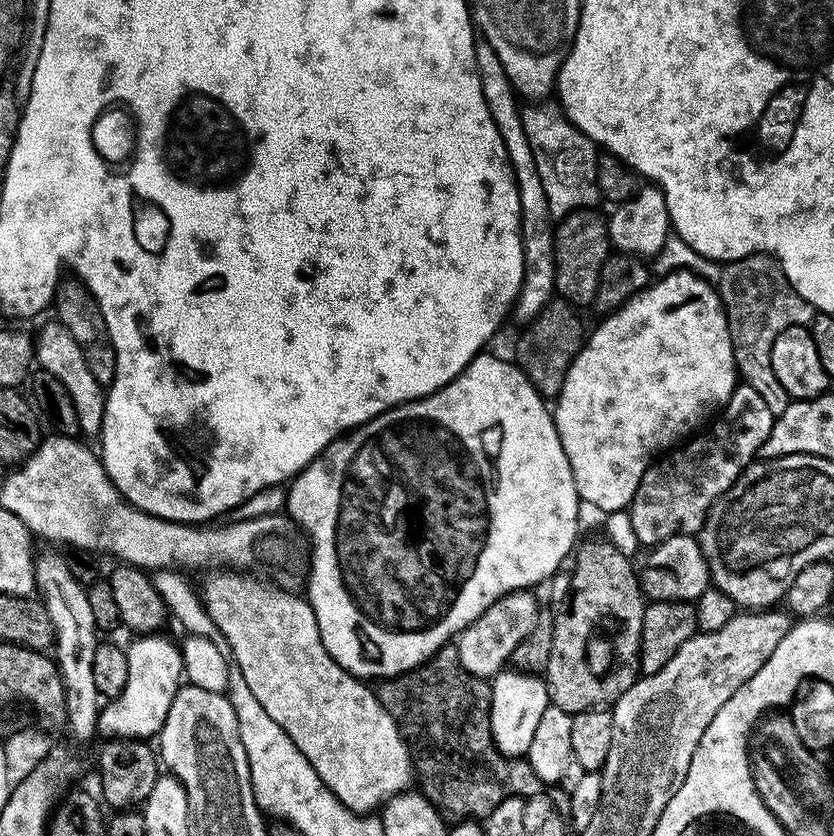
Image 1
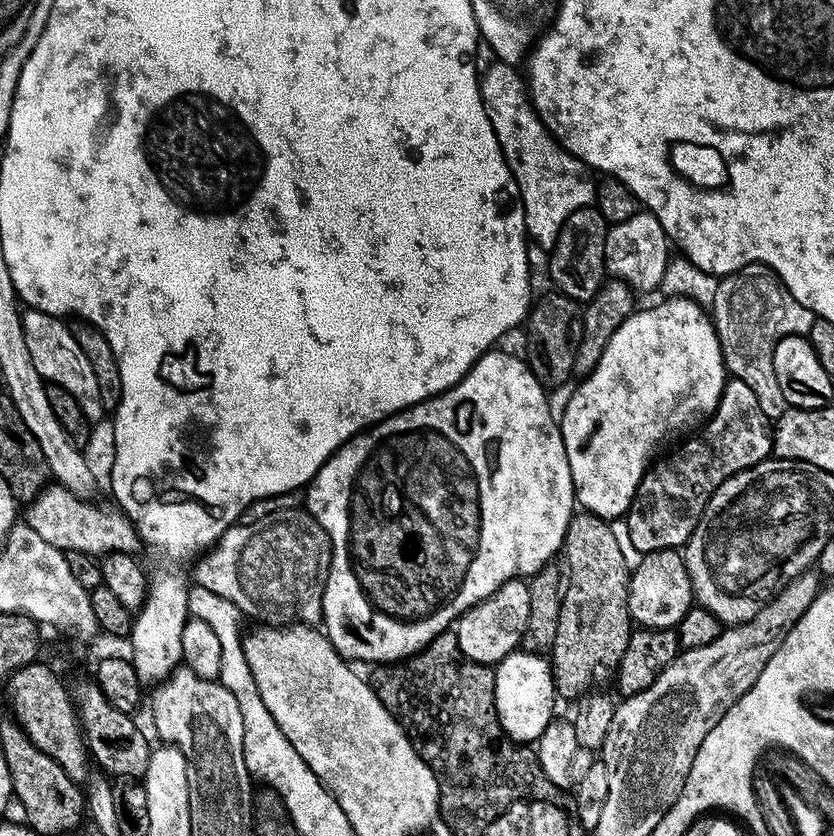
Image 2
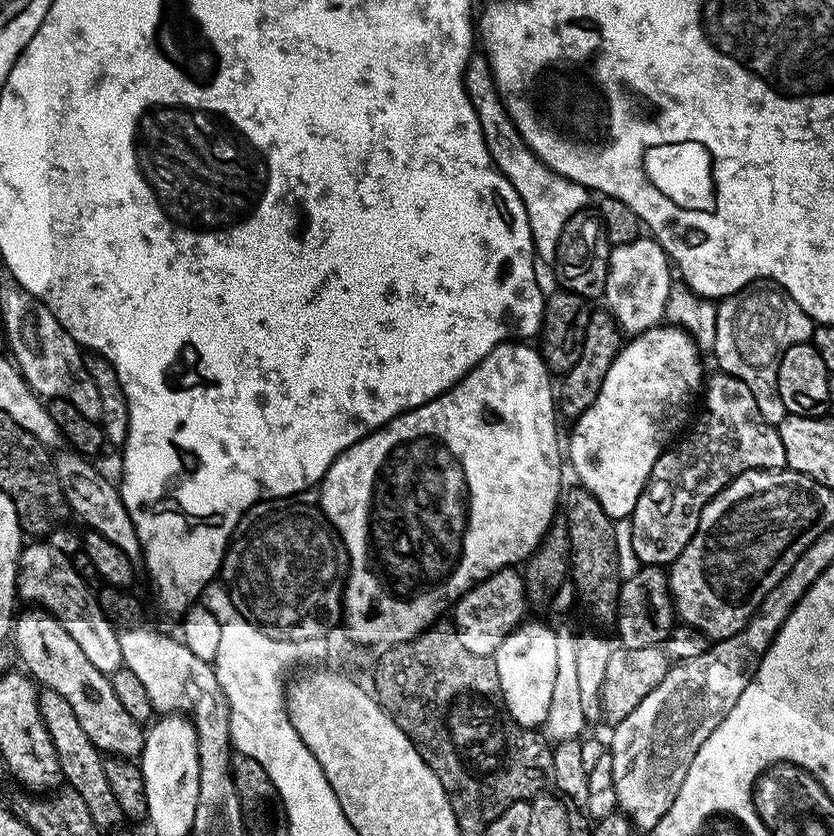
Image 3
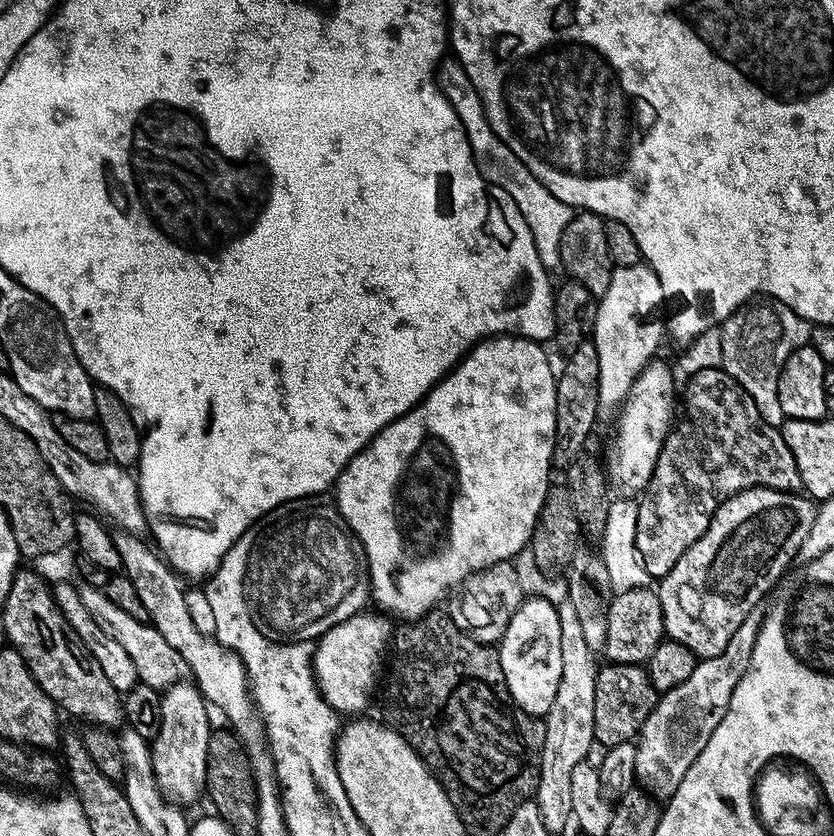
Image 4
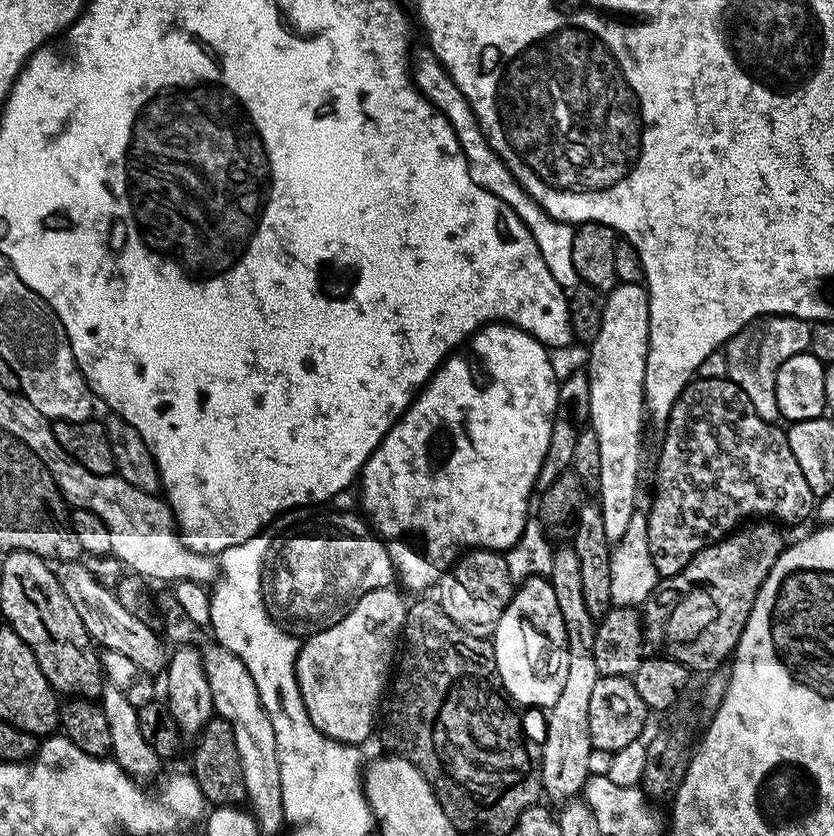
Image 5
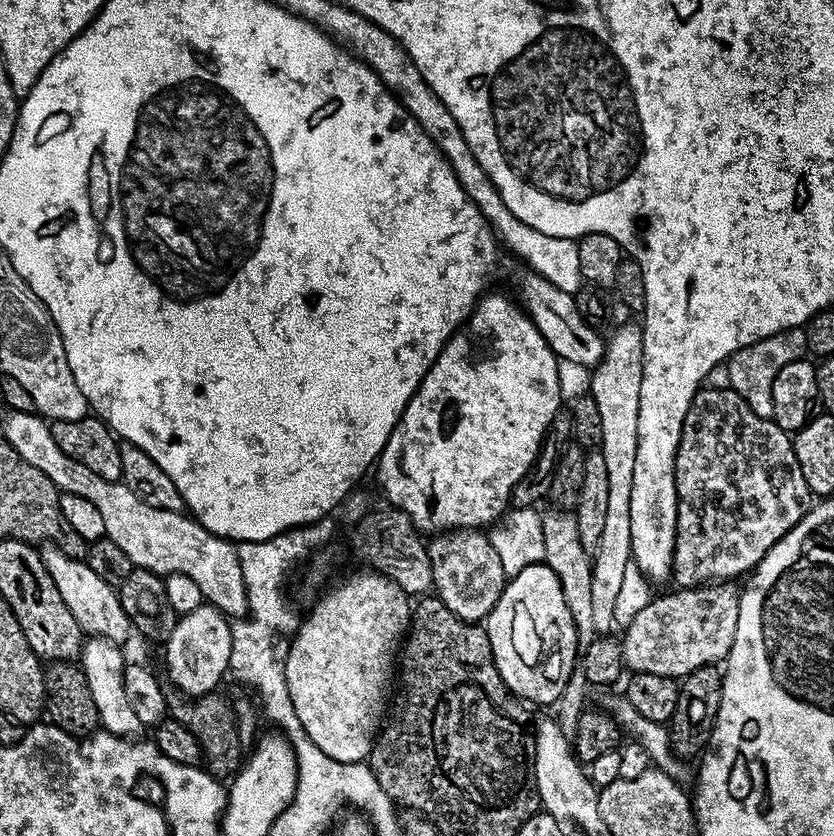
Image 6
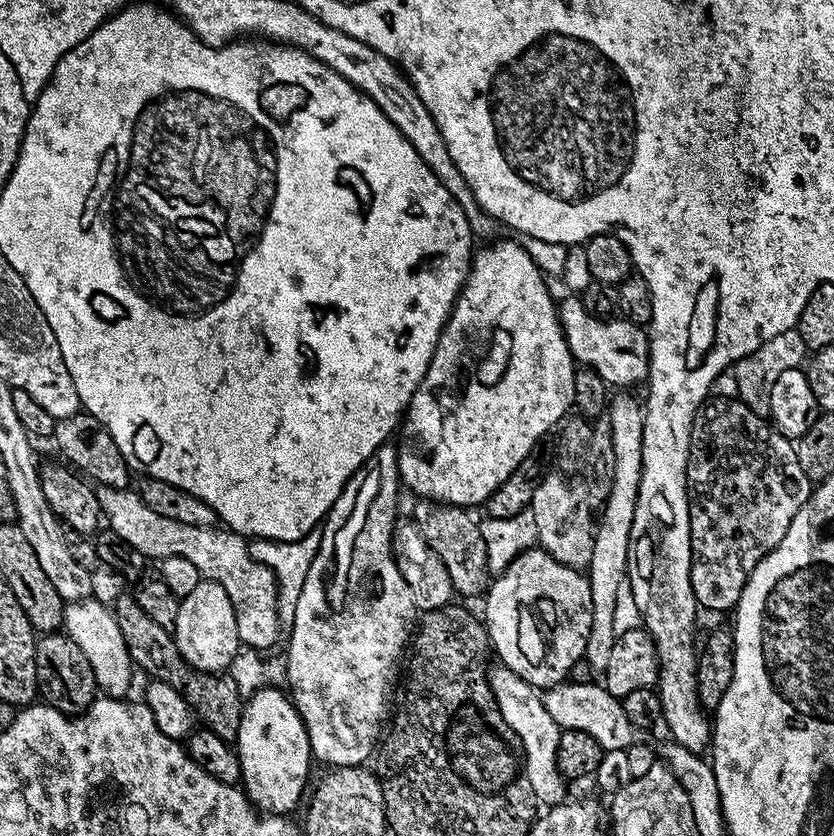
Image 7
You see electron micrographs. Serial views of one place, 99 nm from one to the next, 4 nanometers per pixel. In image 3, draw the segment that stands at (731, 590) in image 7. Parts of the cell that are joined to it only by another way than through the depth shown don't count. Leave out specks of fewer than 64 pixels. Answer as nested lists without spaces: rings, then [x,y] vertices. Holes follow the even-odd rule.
[[[713,372],[702,388],[704,409],[696,425],[694,420],[685,440],[677,439],[661,451],[665,452],[653,462],[638,506],[632,511],[634,554],[641,565],[673,564],[686,550],[690,538],[694,538],[702,510],[738,474],[763,468],[780,470],[786,465],[786,446],[782,446],[780,429],[762,418],[750,386],[725,372]]]

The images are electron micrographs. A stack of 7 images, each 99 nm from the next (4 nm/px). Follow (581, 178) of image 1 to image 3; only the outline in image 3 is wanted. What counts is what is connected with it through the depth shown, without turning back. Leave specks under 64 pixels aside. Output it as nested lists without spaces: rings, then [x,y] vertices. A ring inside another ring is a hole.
[[[473,55],[468,61],[468,69],[464,71],[464,85],[472,99],[472,105],[476,107],[480,124],[484,127],[484,136],[488,139],[488,147],[492,149],[492,161],[522,198],[526,218],[530,222],[535,255],[541,261],[555,261],[558,238],[562,238],[562,226],[566,226],[571,216],[589,207],[588,189],[552,172],[530,151],[526,141],[520,137],[516,124],[509,118],[508,111],[504,109],[504,101],[500,99],[496,81],[492,78],[492,67],[483,55]]]

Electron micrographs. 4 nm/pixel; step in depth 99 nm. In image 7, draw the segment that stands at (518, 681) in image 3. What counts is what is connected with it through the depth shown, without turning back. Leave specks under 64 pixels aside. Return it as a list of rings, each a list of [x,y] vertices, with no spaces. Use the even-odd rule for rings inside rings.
[[[535,546],[509,562],[504,572],[491,581],[487,596],[482,620],[487,627],[491,647],[500,655],[499,663],[536,690],[547,690],[565,683],[571,667],[584,656],[587,636],[592,633],[592,599],[587,575],[570,566],[562,566],[562,562],[550,558],[543,548]]]

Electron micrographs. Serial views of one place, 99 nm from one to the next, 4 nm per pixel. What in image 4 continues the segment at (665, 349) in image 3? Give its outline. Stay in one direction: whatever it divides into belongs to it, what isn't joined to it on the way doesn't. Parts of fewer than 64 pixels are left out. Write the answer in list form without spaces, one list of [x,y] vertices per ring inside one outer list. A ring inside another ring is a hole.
[[[653,362],[644,368],[634,382],[632,393],[624,401],[619,416],[620,428],[616,432],[616,480],[624,491],[621,493],[640,494],[654,474],[658,454],[678,416],[678,384],[676,388],[671,370],[659,362]]]

